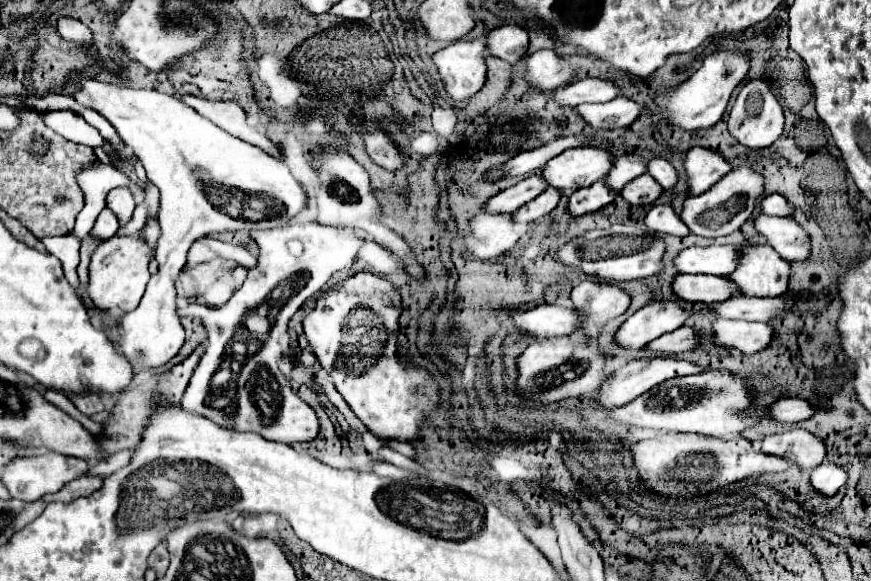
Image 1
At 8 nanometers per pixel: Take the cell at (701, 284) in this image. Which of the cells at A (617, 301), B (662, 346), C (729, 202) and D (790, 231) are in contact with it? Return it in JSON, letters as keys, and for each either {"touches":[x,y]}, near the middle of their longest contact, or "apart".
{"A":"apart","B":"apart","C":"apart","D":"apart"}

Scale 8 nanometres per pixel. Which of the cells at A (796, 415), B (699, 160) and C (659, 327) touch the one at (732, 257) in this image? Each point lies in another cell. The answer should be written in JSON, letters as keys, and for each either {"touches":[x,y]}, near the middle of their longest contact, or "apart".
{"A":"apart","B":"apart","C":"apart"}

